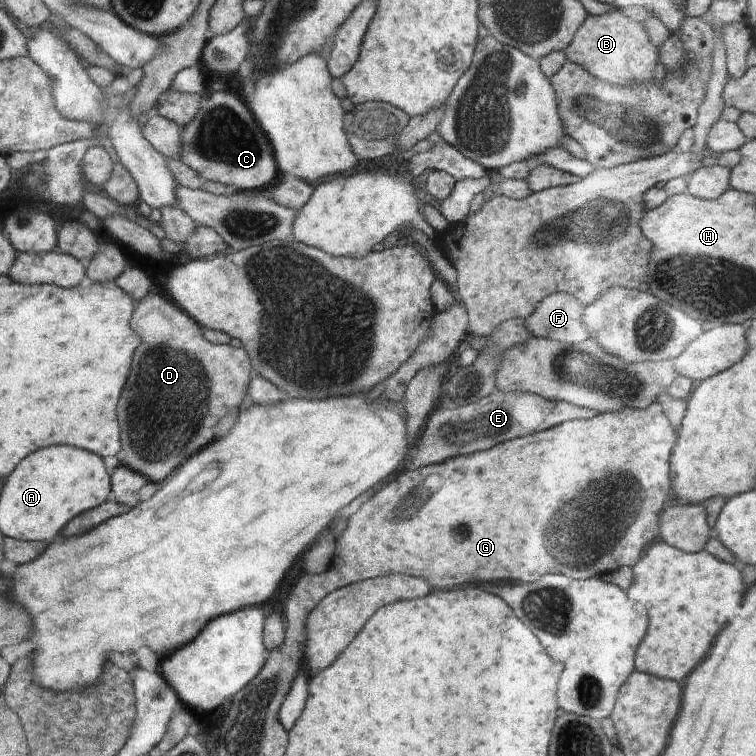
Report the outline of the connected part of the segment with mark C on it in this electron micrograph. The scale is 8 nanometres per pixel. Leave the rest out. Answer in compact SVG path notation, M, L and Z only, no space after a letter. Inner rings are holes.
M216 91L208 97L200 96L196 116L182 126L180 144L179 159L196 170L204 181L236 187L240 191L259 190L276 176L277 161L272 142L250 110L231 93Z

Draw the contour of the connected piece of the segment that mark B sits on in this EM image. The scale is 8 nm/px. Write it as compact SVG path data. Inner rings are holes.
M620 9L608 16L592 16L576 32L573 42L564 50L568 61L579 68L606 81L606 84L623 85L628 82L652 82L658 64L658 47L648 38L643 22L630 19Z

